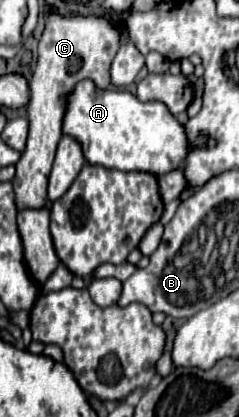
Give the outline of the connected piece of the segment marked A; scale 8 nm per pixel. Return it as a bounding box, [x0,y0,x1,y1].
[63,82,193,178]

